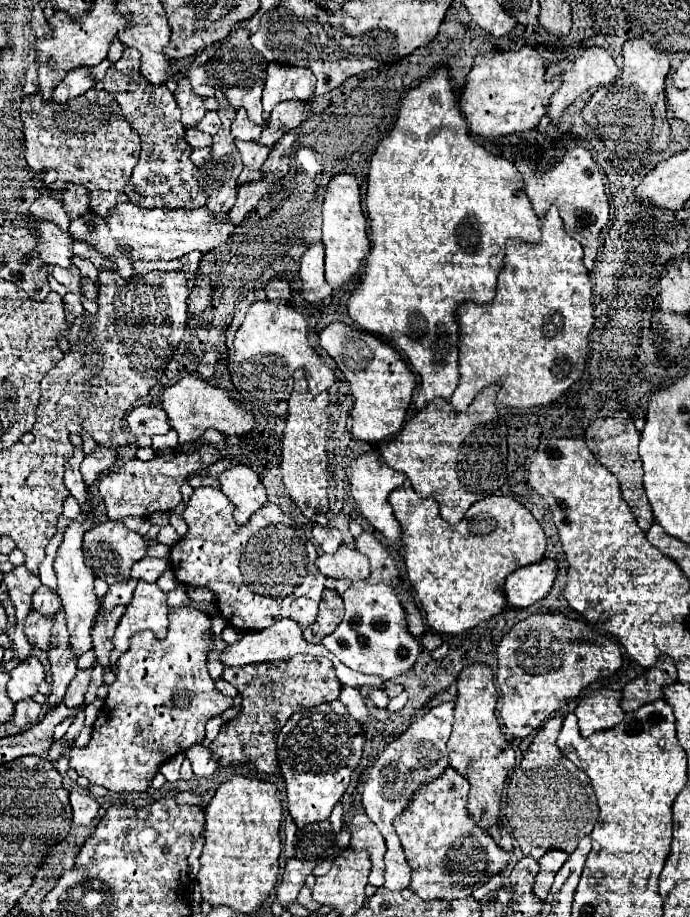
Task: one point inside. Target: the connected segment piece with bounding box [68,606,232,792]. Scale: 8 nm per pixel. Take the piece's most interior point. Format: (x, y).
(164, 703)

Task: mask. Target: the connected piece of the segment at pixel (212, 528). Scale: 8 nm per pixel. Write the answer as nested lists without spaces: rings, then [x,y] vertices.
[[[218,488],[194,490],[182,514],[188,532],[170,548],[170,570],[178,582],[212,590],[218,614],[242,632],[264,630],[282,618],[292,618],[304,628],[312,624],[326,578],[314,566],[318,554],[306,532],[270,502],[246,526],[238,526],[232,512],[234,506]]]

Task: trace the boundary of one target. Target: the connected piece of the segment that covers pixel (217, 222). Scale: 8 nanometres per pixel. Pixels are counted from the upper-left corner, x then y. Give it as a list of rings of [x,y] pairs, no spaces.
[[[126,202],[126,204],[114,206],[110,210],[110,216],[94,216],[92,226],[84,220],[84,216],[70,220],[68,232],[74,240],[86,242],[90,248],[94,248],[96,252],[100,252],[106,258],[112,258],[118,254],[128,254],[128,258],[132,262],[136,262],[136,260],[178,260],[192,250],[200,250],[200,252],[214,250],[222,244],[222,240],[228,240],[232,236],[234,228],[236,228],[236,224],[228,220],[228,214],[214,218],[214,212],[210,212],[206,206],[196,208],[196,210],[162,210],[162,208],[146,210],[146,208],[140,208],[138,204]]]

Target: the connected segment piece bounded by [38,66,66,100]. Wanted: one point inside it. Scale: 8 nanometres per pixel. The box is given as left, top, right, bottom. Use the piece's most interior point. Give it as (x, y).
(48, 78)

